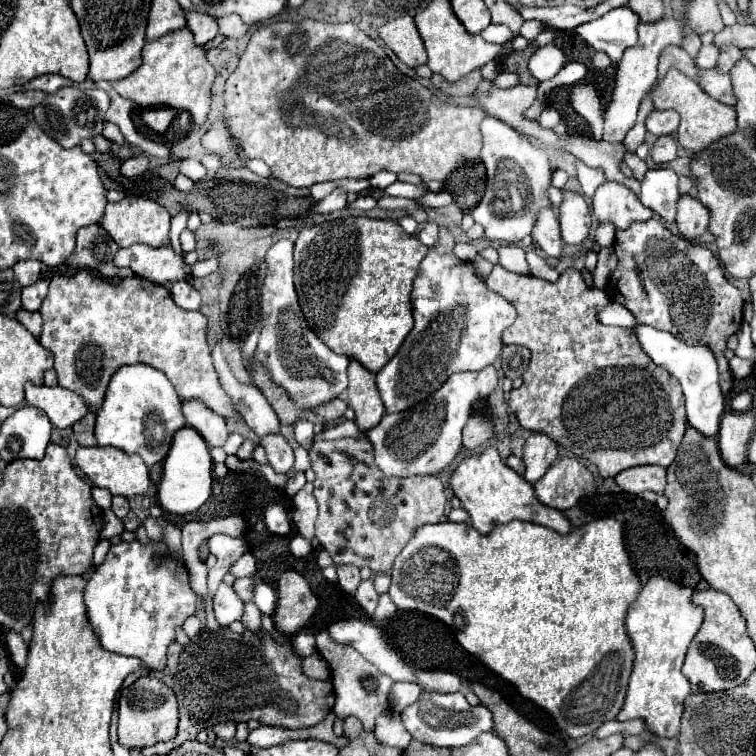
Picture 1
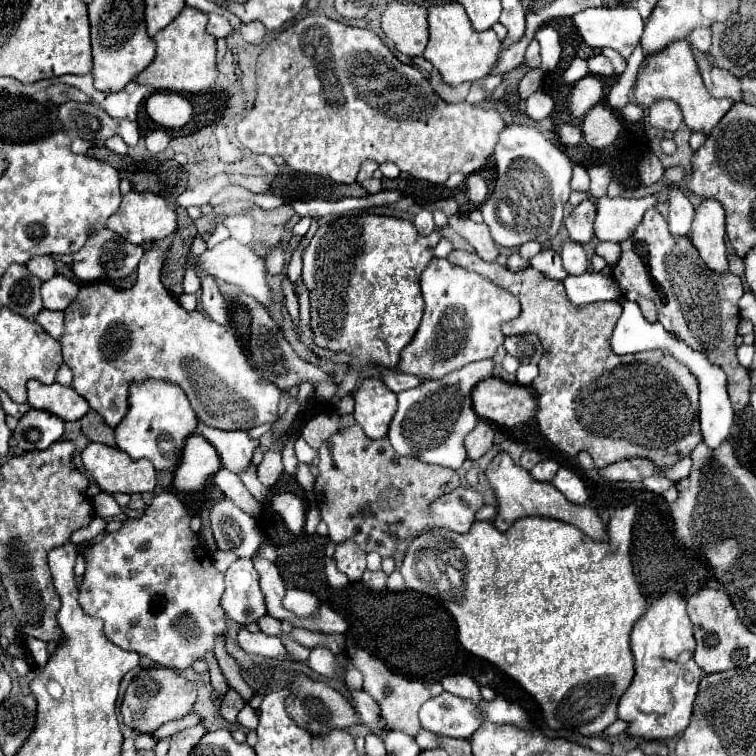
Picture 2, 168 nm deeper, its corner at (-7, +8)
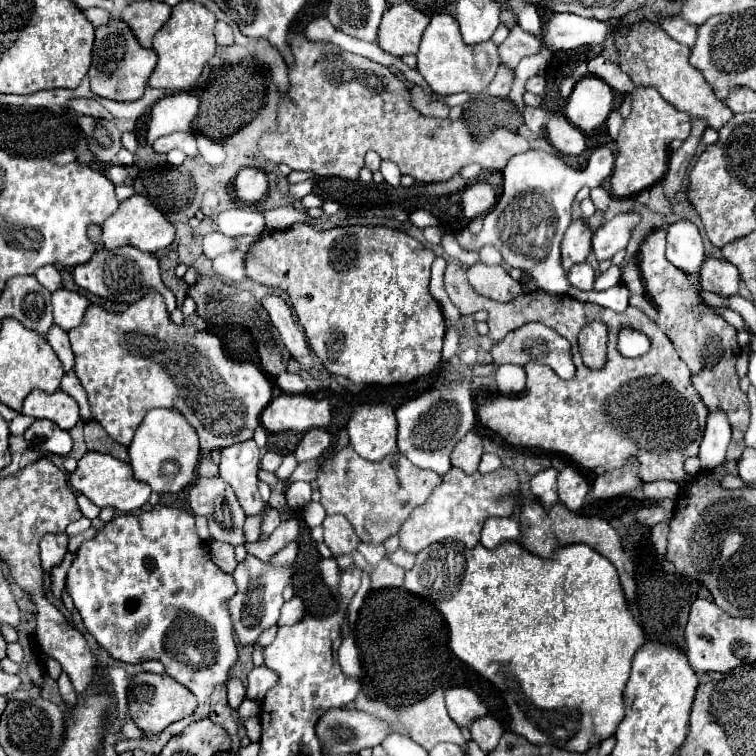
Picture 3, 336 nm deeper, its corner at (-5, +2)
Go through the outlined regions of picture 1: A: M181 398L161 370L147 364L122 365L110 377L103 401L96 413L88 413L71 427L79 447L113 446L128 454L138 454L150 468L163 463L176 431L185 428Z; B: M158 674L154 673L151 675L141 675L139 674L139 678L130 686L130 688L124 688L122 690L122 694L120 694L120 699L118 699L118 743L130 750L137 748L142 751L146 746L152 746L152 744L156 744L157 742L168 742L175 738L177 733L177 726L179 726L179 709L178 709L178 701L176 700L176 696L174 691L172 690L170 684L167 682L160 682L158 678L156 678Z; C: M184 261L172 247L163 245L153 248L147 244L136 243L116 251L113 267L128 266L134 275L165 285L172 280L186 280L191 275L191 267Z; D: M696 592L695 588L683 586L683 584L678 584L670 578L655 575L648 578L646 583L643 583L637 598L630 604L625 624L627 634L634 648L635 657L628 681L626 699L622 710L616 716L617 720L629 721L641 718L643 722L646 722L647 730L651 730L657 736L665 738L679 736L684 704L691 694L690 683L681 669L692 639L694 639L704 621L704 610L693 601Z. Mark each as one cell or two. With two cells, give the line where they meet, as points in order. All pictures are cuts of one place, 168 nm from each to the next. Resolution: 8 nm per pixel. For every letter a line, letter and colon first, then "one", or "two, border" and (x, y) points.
A: two, border (95, 413), (93, 432), (97, 444)
B: one
C: one
D: one

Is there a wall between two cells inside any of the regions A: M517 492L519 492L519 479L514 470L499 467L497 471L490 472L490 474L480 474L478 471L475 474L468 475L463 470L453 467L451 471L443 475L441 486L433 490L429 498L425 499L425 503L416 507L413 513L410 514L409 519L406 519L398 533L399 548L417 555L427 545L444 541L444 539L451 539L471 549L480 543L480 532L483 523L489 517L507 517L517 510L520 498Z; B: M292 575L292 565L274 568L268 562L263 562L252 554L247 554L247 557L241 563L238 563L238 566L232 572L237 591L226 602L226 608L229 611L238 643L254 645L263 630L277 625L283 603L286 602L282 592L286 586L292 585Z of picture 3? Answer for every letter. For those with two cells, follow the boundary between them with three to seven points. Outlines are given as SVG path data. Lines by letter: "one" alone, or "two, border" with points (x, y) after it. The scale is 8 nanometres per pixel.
A: one
B: one

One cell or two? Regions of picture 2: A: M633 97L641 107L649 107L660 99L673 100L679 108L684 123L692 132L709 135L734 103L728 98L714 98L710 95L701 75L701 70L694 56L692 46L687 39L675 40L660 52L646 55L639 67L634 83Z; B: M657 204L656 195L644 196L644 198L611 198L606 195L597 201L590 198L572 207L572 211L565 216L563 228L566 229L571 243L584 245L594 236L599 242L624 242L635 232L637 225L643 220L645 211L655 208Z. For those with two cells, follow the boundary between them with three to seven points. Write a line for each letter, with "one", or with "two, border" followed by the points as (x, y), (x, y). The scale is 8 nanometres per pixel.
A: one
B: two, border (596, 201), (595, 219), (593, 222), (594, 235)

